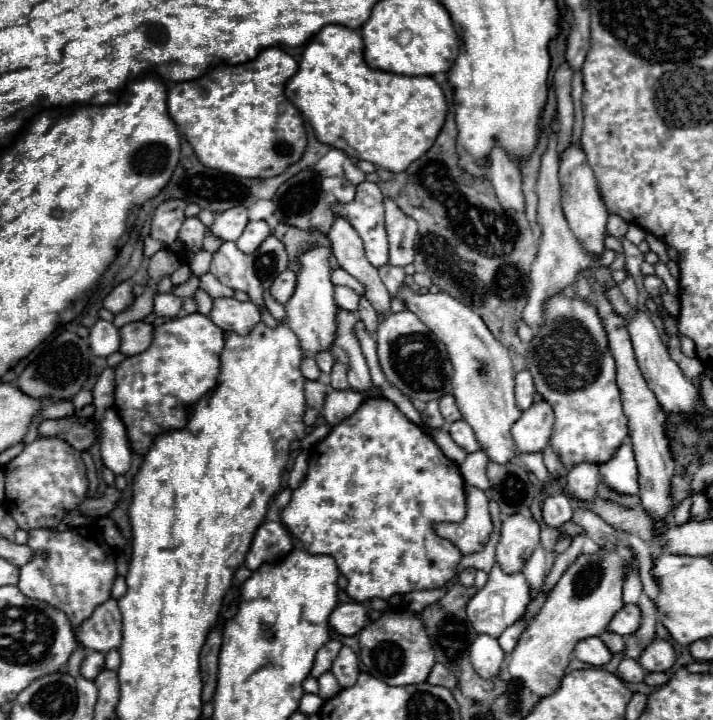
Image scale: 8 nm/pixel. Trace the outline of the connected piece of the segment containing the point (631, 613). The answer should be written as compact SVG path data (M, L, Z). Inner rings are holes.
M626 604L612 618L612 622L608 624L608 630L614 634L620 634L620 636L626 636L626 634L634 634L638 630L638 626L640 626L640 608L634 604Z

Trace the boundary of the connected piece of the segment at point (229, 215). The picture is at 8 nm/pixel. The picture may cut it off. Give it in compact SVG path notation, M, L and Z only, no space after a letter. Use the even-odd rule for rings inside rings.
M230 208L226 212L216 214L216 222L208 228L214 236L228 240L238 240L238 236L244 232L248 224L248 208Z

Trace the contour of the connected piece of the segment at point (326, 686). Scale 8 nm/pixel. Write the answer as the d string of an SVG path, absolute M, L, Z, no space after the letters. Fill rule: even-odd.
M324 672L324 674L318 678L318 684L320 684L320 692L318 692L318 696L322 696L324 700L336 696L336 694L342 690L340 684L338 684L338 680L334 678L332 672Z

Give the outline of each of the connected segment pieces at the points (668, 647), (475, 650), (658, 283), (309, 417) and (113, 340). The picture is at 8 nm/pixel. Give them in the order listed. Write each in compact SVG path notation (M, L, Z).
M654 638L646 646L646 650L638 658L638 662L642 664L642 668L646 672L666 672L666 670L670 670L674 666L676 652L674 652L674 648L672 648L672 644L668 640Z
M480 634L474 644L470 646L470 658L472 658L472 666L474 670L490 680L490 678L498 678L500 676L500 670L502 670L502 664L506 660L506 654L504 650L500 648L498 640L494 636L486 636L486 634Z
M646 276L644 278L644 288L648 290L648 294L654 298L654 296L658 296L658 298L662 298L664 294L666 294L666 286L664 286L664 282L658 278L658 276Z
M306 380L304 392L306 392L306 406L308 406L304 420L308 426L312 426L318 418L318 414L322 412L322 404L324 404L324 396L326 396L328 388L318 380Z
M98 320L90 330L90 350L96 356L110 356L120 350L120 332L112 322Z

